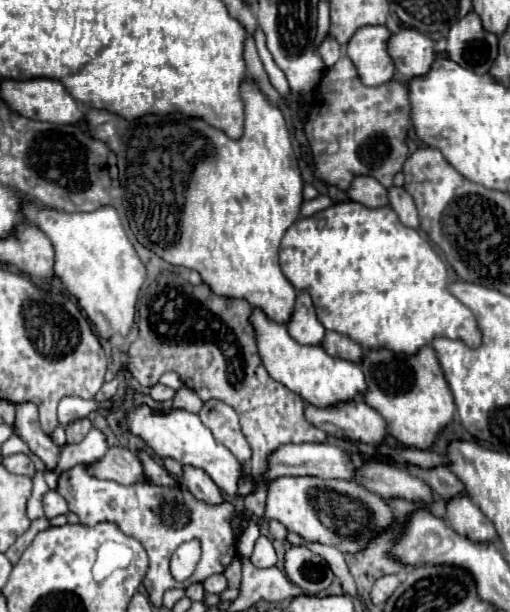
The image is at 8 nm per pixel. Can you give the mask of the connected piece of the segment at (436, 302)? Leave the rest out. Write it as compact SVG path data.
M338 202L312 218L296 220L282 238L280 268L296 290L312 296L316 316L326 330L336 330L368 350L386 348L412 356L436 336L462 340L470 348L482 346L482 332L474 314L448 290L446 264L430 240L404 226L390 206L370 210L358 202Z

